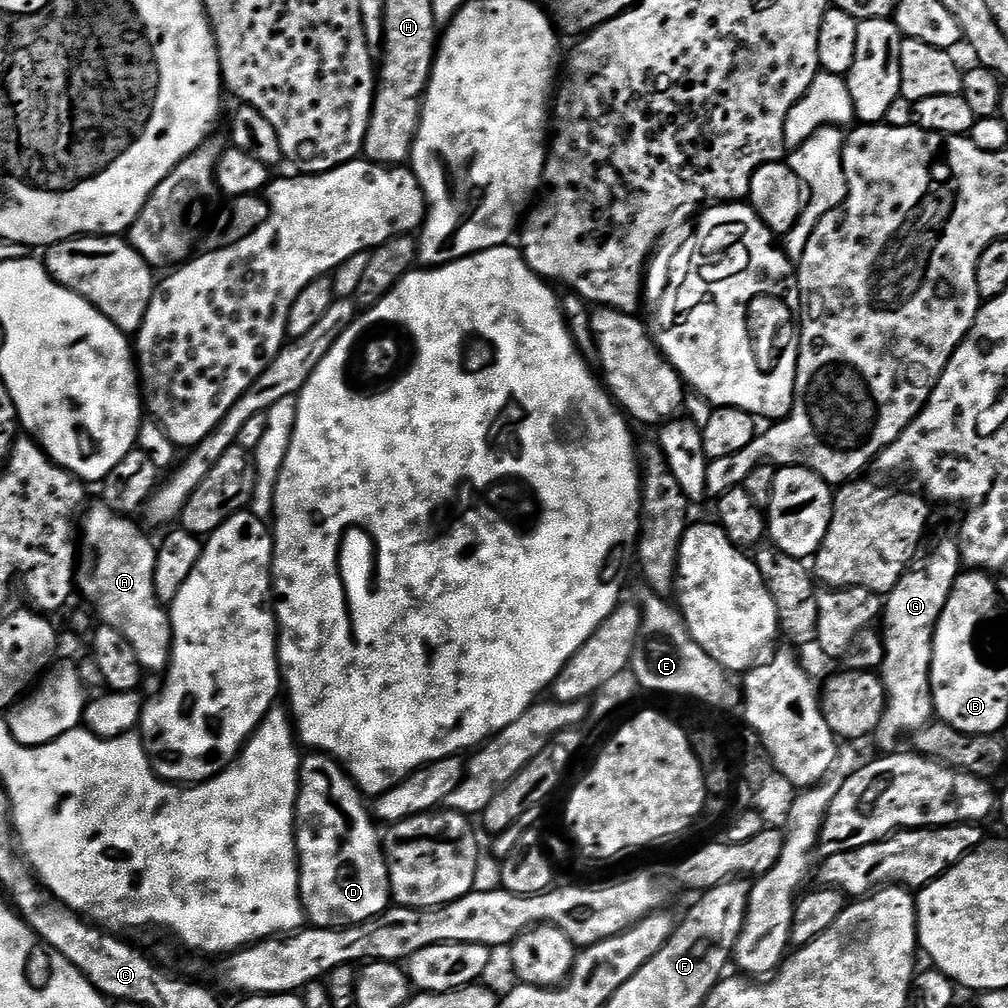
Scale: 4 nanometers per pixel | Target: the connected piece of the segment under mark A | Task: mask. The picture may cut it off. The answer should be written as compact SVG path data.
M97 502L97 504L89 503L86 511L83 513L82 519L78 524L79 540L78 540L78 559L76 561L76 583L75 587L89 600L90 603L96 607L95 615L100 615L99 623L101 625L118 630L118 634L122 634L126 638L126 642L130 642L130 646L134 649L134 654L138 654L138 662L141 669L145 673L148 672L160 672L163 673L167 669L169 662L172 661L172 617L169 609L165 605L160 603L160 600L156 596L156 587L154 586L154 570L156 569L156 554L158 551L157 545L152 544L152 540L143 532L145 529L141 527L139 523L135 524L135 519L132 516L122 516L119 512L116 512L106 503Z

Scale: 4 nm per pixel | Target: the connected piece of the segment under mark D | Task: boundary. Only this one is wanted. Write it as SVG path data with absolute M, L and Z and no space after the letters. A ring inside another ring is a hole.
M309 751L300 762L300 793L296 799L296 855L300 866L300 901L304 903L304 915L318 928L349 928L355 924L366 922L378 914L382 914L390 907L390 893L388 891L388 862L382 847L382 836L374 823L373 813L366 805L362 795L352 777L335 758L322 752Z

